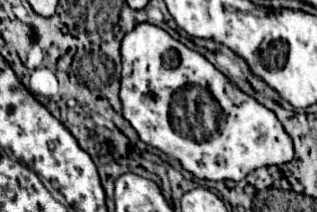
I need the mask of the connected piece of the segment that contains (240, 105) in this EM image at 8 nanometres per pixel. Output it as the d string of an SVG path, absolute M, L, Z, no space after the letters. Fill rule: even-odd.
M150 23L136 25L122 39L122 79L120 79L120 99L122 99L122 115L136 129L138 137L160 149L162 153L178 159L186 171L190 171L198 179L222 181L244 179L252 169L264 165L282 165L294 157L292 139L276 119L272 111L262 107L258 101L242 93L230 79L226 79L210 61L206 61L200 53L188 49L174 37L170 37L160 27ZM186 85L200 85L212 97L216 97L222 111L202 111L202 105L188 105L186 115L176 113L172 107L172 97L178 89ZM216 113L220 113L220 121L224 121L224 129L208 141L200 141L200 137L192 137L192 129L200 129L200 121L214 123Z

